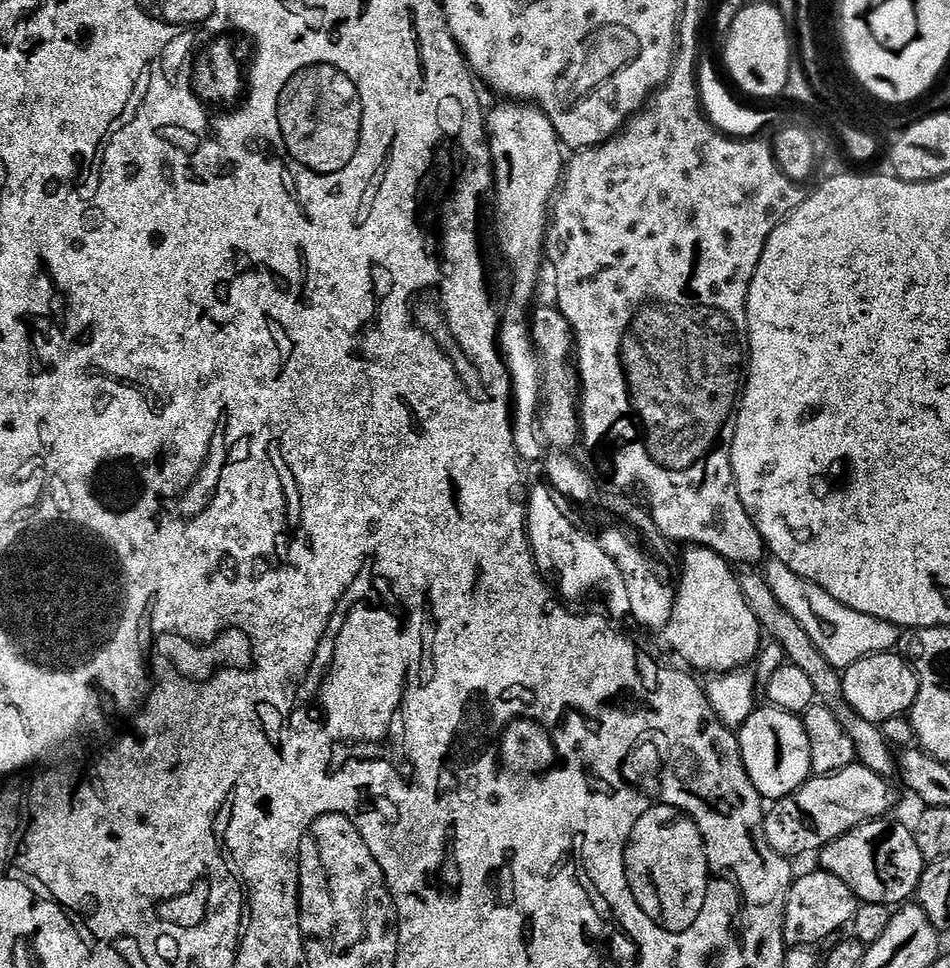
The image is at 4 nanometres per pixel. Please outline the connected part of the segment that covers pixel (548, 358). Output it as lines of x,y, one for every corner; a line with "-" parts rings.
555,306
540,308
530,316
530,331
532,343
536,346
536,354
540,358
542,369
542,432
548,435
550,443
556,450
572,450
581,439
580,409
578,407
578,392
580,377
574,374
570,361
574,356
574,341
570,322

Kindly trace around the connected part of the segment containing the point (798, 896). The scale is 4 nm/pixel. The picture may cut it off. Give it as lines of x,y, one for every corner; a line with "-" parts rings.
823,870
808,872
804,877
793,879
784,907
784,942
793,948
816,946
819,940
835,934
839,928
847,929
852,924
858,901
856,895
834,874

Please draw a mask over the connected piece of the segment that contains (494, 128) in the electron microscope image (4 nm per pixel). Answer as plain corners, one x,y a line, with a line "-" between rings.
500,102
496,109
486,116
488,145
492,151
494,165
494,197
496,196
496,236
500,239
500,252
512,267
512,300
524,308
536,292
540,280
540,263
546,260
546,237
550,209
554,197
562,187
562,177
566,167
566,152
550,118
541,108
528,102

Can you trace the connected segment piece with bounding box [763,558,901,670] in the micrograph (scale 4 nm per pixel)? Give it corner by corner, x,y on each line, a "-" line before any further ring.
769,559
763,568
764,576
768,579
768,588
772,591
769,592
771,599
780,602
789,614
794,616
826,662
832,664
835,669
843,670
862,658
891,652
899,645
901,629
895,624
882,618
874,618
870,614
862,614
858,610
850,610
850,606
826,594
822,586
794,574
790,566
778,559

